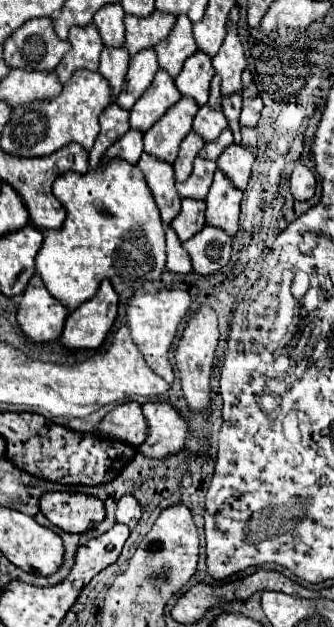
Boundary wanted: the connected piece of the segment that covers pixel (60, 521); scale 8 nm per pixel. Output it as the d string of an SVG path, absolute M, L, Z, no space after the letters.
M46 493L40 499L42 513L62 531L84 533L104 521L104 503L84 493Z

